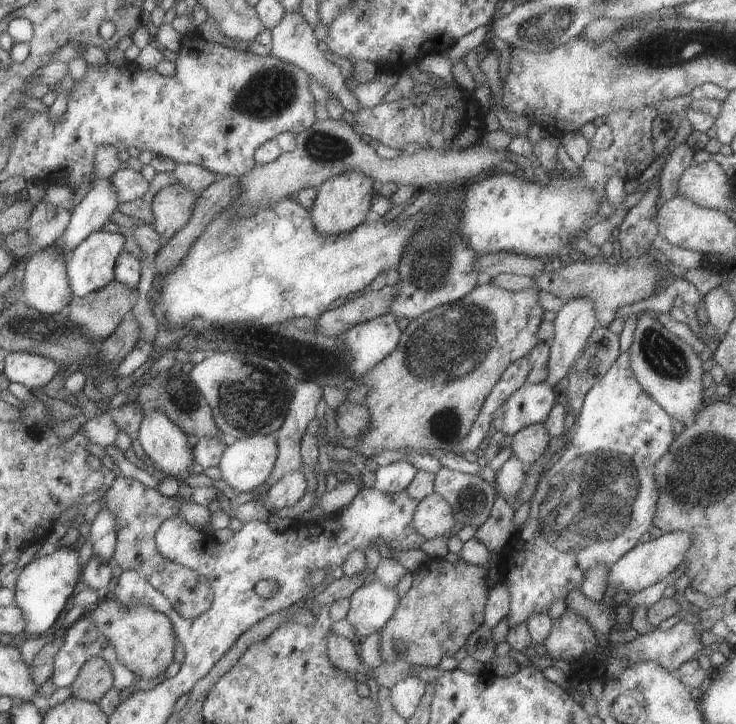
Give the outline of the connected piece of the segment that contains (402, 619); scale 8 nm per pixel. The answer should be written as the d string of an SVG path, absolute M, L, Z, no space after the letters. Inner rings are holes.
M428 558L413 572L411 587L398 601L391 618L380 628L381 660L391 664L399 658L393 644L403 642L405 653L403 660L410 666L437 667L443 656L453 656L467 642L467 637L483 624L483 606L487 601L489 586L486 580L487 566L477 566L459 558L456 562L448 562L443 558Z

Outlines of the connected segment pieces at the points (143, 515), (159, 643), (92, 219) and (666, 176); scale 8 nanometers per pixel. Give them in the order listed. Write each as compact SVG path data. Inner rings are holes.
M118 472L103 498L105 498L103 507L107 508L115 518L116 543L112 562L122 571L133 571L147 579L155 590L167 598L173 610L184 619L197 618L209 610L213 602L213 590L209 582L201 574L167 560L157 552L155 546L154 534L161 522L178 515L177 499L161 495L156 489L148 489L137 479L124 478Z
M106 599L89 612L97 632L113 646L117 660L137 678L155 679L173 662L175 634L169 618L153 607L135 604L123 608L115 599Z
M107 178L94 181L82 200L70 207L69 222L57 240L61 254L67 255L91 232L101 229L117 209L117 204L115 188L111 182Z
M686 143L677 144L671 154L667 156L665 164L658 175L659 194L655 200L655 210L661 208L661 204L665 204L667 200L671 200L677 196L677 178L683 174L683 170L691 165L693 149Z

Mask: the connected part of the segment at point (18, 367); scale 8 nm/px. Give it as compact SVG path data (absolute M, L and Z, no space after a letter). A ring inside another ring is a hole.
M25 351L7 352L3 358L3 371L9 382L20 382L25 388L44 386L59 370L57 362Z

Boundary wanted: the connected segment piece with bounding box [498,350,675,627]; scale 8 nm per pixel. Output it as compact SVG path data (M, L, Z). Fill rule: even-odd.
M629 350L619 353L615 362L611 364L611 368L605 372L601 380L591 386L585 394L583 402L577 415L577 420L574 420L575 428L573 429L573 438L567 442L567 448L561 450L561 457L545 474L539 477L537 486L530 498L529 513L526 520L522 523L523 526L519 528L519 532L501 548L499 553L499 562L502 566L500 570L501 576L498 577L498 582L505 584L505 588L509 591L509 611L507 624L509 627L523 624L529 614L535 612L547 612L547 608L557 600L557 598L565 597L567 592L573 590L581 584L583 580L583 570L595 566L595 564L613 564L618 558L621 558L628 550L631 550L639 540L643 532L650 529L652 518L656 514L656 506L658 503L659 492L657 492L657 484L655 484L655 462L669 450L671 442L675 440L675 433L673 432L672 418L651 398L648 394L643 392L639 382L635 380L631 368L629 368Z

